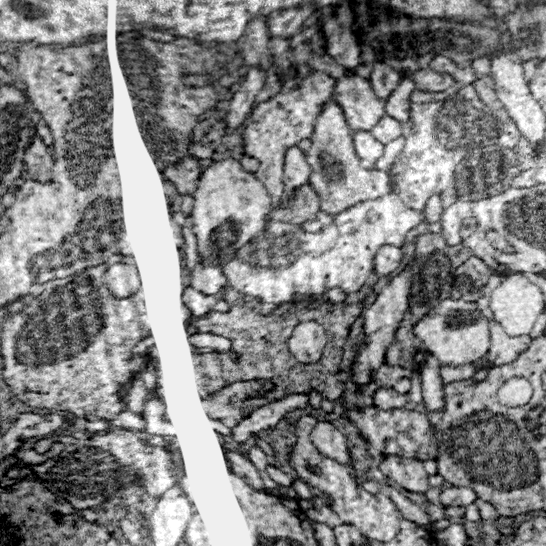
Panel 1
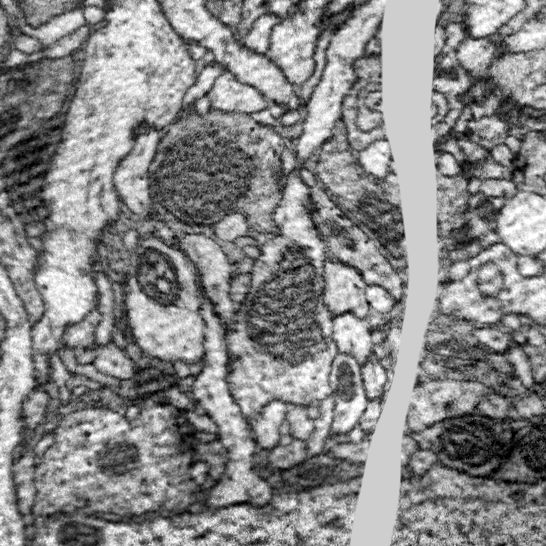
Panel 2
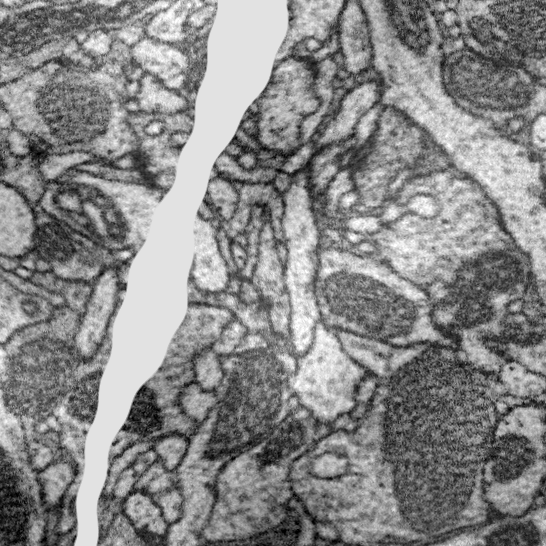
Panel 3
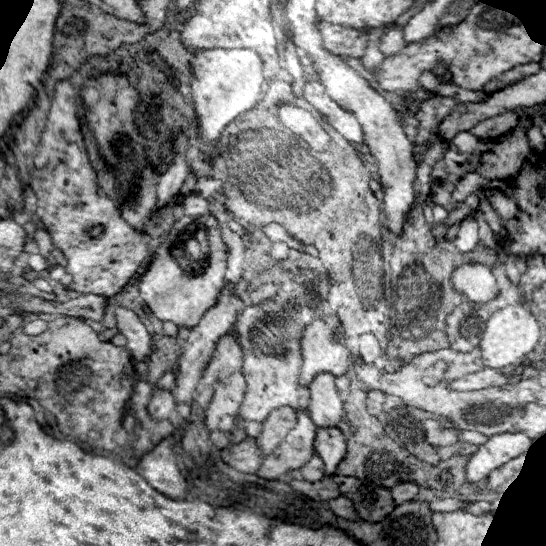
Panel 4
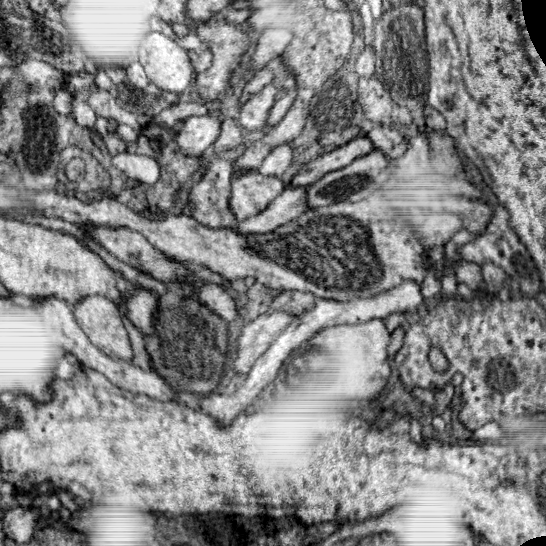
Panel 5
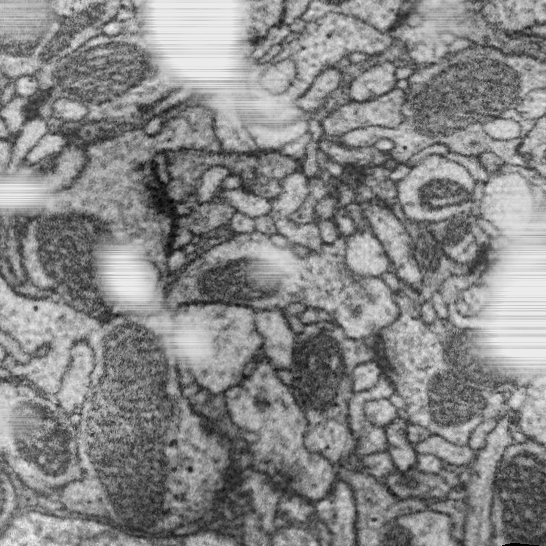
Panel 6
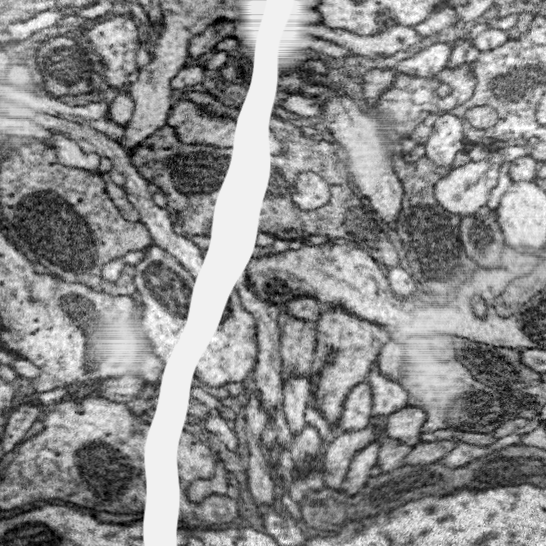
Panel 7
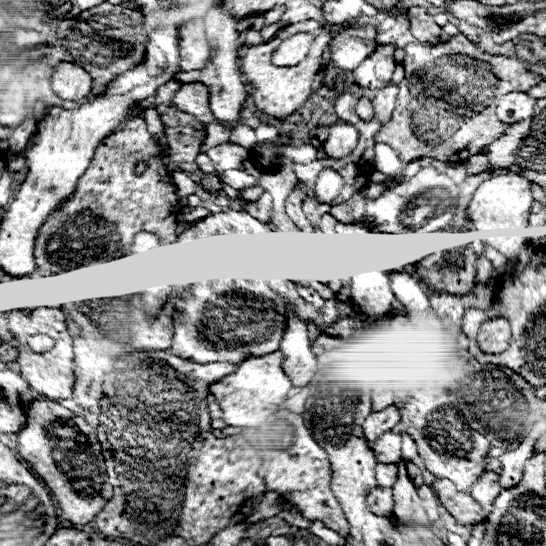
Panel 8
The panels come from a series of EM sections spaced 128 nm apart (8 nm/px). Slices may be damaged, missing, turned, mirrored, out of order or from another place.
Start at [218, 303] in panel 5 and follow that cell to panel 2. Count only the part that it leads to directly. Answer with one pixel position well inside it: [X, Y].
[234, 226]

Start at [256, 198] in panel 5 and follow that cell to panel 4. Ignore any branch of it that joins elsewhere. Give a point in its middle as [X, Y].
[320, 351]

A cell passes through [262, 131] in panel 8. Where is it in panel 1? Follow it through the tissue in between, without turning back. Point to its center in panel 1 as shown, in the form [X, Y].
[265, 418]

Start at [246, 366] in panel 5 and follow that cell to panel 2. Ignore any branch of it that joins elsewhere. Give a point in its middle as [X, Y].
[207, 255]

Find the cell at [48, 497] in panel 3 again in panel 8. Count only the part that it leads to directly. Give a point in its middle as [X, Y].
[463, 508]

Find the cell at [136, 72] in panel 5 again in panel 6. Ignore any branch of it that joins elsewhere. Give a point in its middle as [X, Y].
[434, 169]

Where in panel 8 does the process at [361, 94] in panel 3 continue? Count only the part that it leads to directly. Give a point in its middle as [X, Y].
[195, 52]

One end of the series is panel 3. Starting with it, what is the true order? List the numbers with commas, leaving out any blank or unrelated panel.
3, 8, 6, 1, 7, 4, 2, 5

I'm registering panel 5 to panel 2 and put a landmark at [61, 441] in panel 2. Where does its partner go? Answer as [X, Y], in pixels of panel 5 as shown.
[489, 428]

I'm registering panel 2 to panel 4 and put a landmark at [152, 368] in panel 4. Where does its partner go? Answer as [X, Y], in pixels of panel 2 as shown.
[194, 419]

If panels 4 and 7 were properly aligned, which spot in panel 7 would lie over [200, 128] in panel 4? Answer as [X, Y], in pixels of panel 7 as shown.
[119, 168]

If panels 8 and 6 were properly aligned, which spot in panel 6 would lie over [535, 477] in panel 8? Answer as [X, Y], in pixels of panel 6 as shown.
[537, 429]

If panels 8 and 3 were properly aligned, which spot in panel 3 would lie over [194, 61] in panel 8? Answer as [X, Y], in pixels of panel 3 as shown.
[380, 91]

